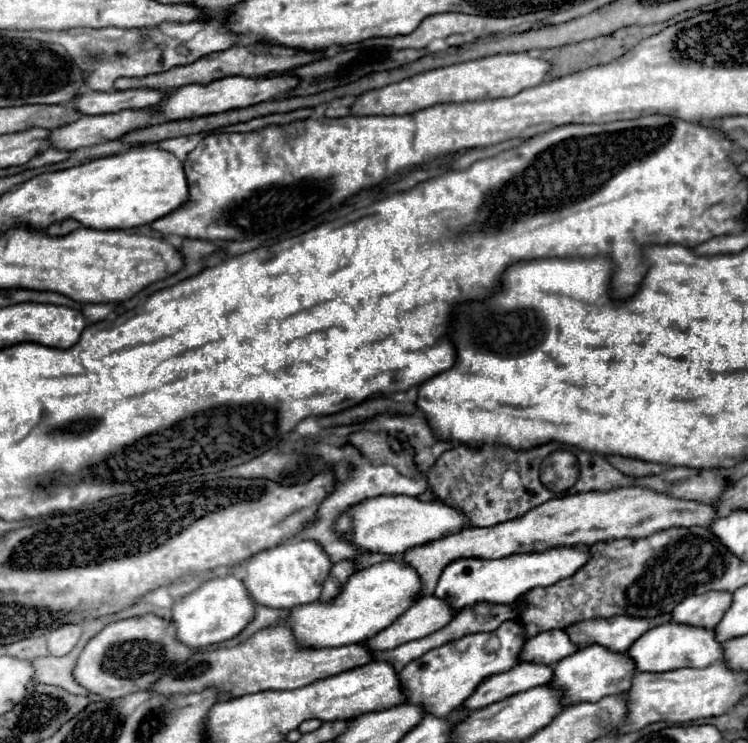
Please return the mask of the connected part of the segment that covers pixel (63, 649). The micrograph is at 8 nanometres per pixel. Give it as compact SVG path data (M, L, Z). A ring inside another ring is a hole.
M66 623L54 629L48 637L48 651L50 655L66 655L72 651L72 647L78 643L82 633L82 627L76 623Z

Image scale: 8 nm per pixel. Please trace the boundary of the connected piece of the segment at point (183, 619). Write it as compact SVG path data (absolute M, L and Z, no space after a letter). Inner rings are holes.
M228 575L202 583L196 591L180 597L172 605L172 623L176 627L176 639L188 649L202 649L236 637L254 617L254 601L246 593L242 579Z

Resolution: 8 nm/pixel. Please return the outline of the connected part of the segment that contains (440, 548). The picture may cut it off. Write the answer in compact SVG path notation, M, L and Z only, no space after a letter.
M618 487L606 493L588 491L578 495L556 497L532 509L530 513L498 523L494 527L466 527L458 533L434 539L430 543L410 547L404 551L402 561L416 569L422 589L420 597L432 595L444 567L458 559L478 557L478 559L502 559L514 553L532 553L546 551L552 547L570 547L570 545L592 545L598 541L610 539L640 539L650 537L656 531L670 527L692 527L692 525L710 525L716 519L716 513L710 505L698 501L684 501L676 497L666 497L664 493L650 493L642 487Z

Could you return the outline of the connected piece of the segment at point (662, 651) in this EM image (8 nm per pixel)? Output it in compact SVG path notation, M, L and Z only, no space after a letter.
M660 623L648 629L642 637L638 637L628 647L626 655L632 659L636 671L664 673L682 667L706 667L716 661L722 661L722 647L718 641L714 641L714 633L708 629L698 629L698 627L678 625L678 623Z

